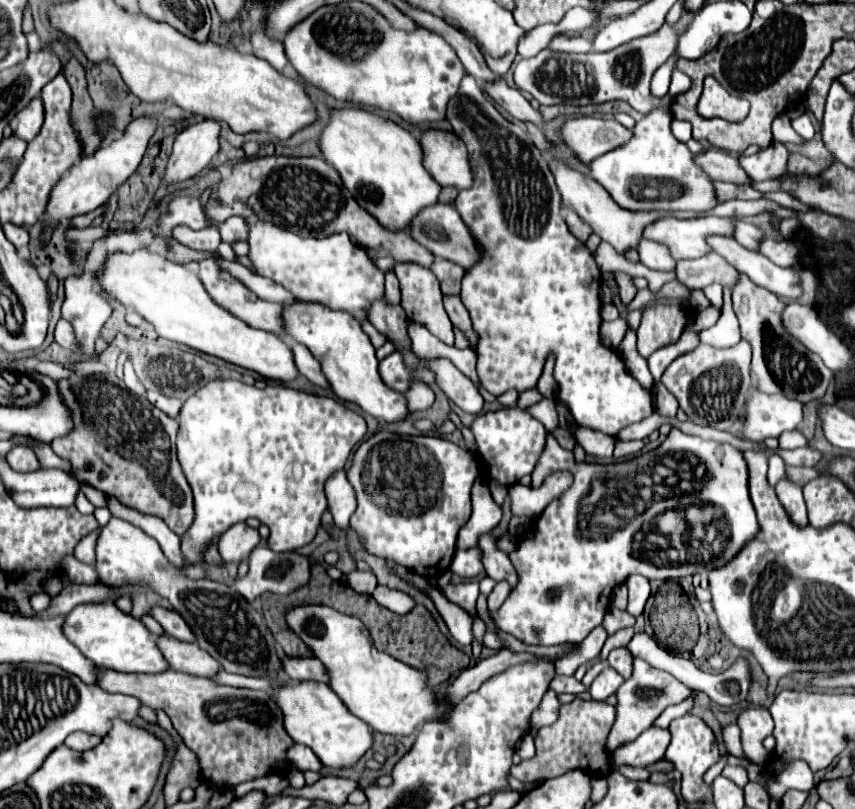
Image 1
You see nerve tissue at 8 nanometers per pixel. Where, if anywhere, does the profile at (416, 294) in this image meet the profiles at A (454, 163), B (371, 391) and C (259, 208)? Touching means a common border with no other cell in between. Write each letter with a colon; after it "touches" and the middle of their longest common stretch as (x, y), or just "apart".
A: apart
B: apart
C: touches (413, 263)

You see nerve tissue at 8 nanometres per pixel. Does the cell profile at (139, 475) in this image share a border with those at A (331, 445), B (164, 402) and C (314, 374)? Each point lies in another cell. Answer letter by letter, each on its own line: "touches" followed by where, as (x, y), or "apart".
A: touches (185, 477)
B: touches (160, 409)
C: apart

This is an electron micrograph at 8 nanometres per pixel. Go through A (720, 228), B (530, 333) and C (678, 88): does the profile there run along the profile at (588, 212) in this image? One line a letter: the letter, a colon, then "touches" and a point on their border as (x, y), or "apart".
A: touches (653, 221)
B: touches (554, 181)
C: apart

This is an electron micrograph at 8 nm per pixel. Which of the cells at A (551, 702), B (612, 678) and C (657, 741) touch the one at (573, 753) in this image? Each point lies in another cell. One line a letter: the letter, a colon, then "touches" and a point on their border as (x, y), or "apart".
A: touches (553, 721)
B: touches (598, 701)
C: touches (609, 763)

